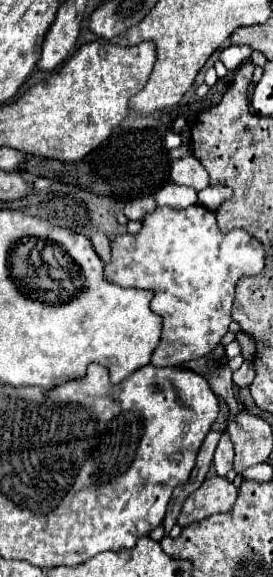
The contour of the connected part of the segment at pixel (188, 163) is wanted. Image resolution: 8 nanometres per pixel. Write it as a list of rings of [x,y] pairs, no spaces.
[[[193,155],[183,157],[183,159],[173,159],[171,179],[173,183],[193,187],[195,191],[201,191],[209,185],[209,173],[203,169],[203,165]]]

